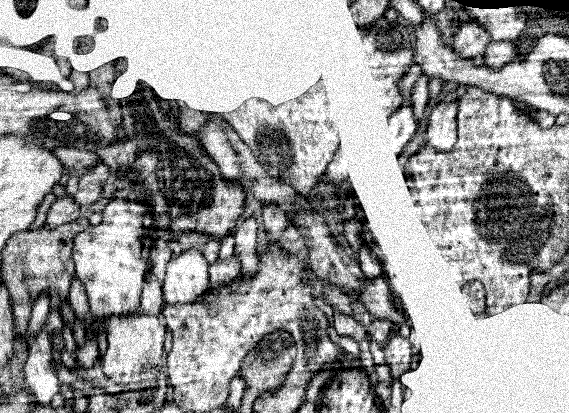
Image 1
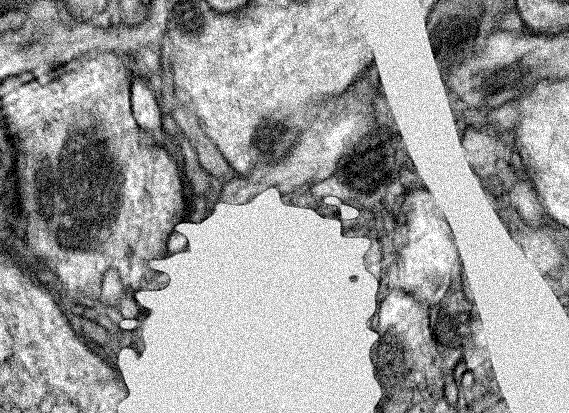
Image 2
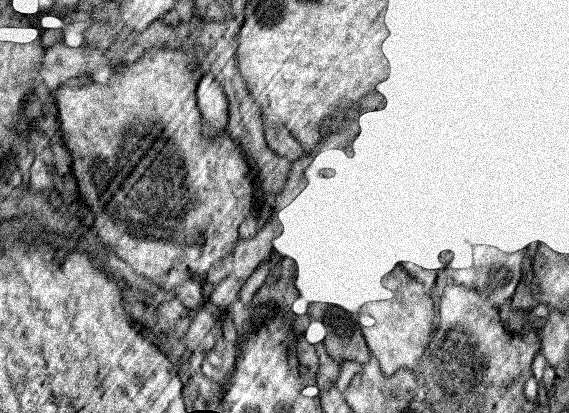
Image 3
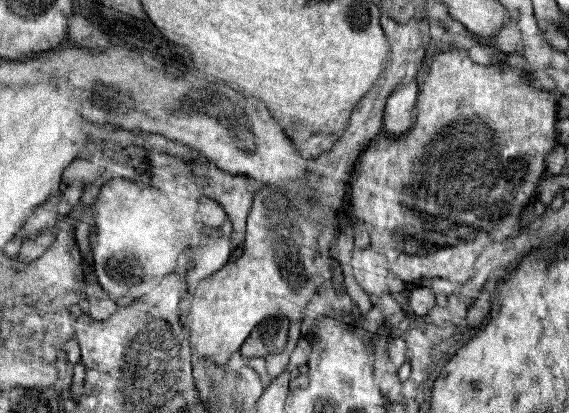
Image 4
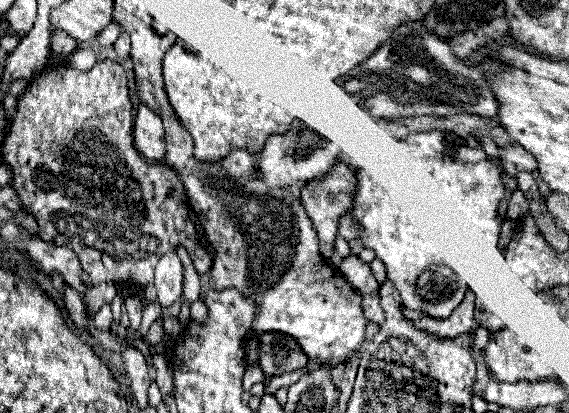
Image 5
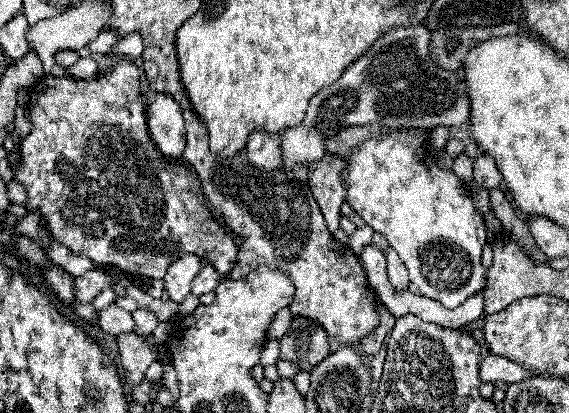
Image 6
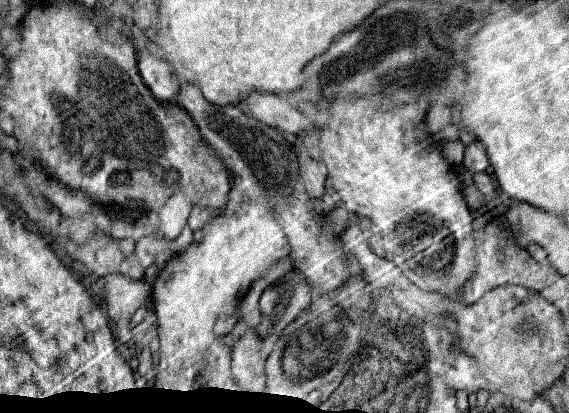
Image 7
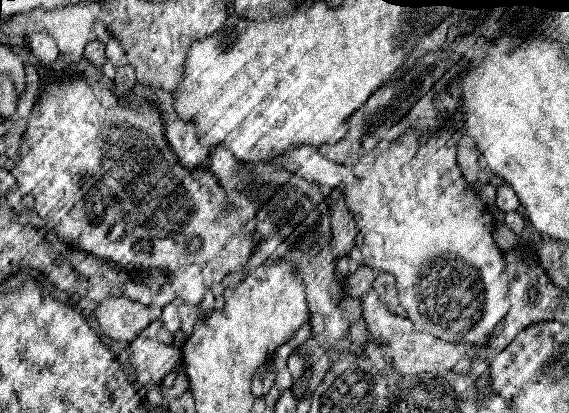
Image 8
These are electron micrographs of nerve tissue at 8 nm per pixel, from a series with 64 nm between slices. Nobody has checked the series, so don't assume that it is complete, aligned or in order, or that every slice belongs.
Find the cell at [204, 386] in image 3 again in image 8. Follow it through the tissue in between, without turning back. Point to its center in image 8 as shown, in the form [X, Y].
[151, 360]

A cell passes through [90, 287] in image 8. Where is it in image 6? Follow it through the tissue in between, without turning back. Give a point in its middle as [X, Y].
[98, 280]

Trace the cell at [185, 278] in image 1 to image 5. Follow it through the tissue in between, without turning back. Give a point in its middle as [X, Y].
[357, 272]

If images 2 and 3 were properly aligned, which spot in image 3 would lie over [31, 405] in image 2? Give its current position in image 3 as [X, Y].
[81, 394]

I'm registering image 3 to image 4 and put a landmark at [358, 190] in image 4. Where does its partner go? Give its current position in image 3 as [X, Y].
[247, 190]

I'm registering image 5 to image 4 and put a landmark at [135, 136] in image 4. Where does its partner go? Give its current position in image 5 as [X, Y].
[453, 120]

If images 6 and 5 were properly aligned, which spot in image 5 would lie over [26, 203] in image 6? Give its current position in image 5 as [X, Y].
[15, 211]

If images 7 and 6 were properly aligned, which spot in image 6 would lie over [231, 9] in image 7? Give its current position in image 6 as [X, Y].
[244, 32]

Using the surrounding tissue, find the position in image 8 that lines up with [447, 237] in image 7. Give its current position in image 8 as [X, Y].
[475, 284]

